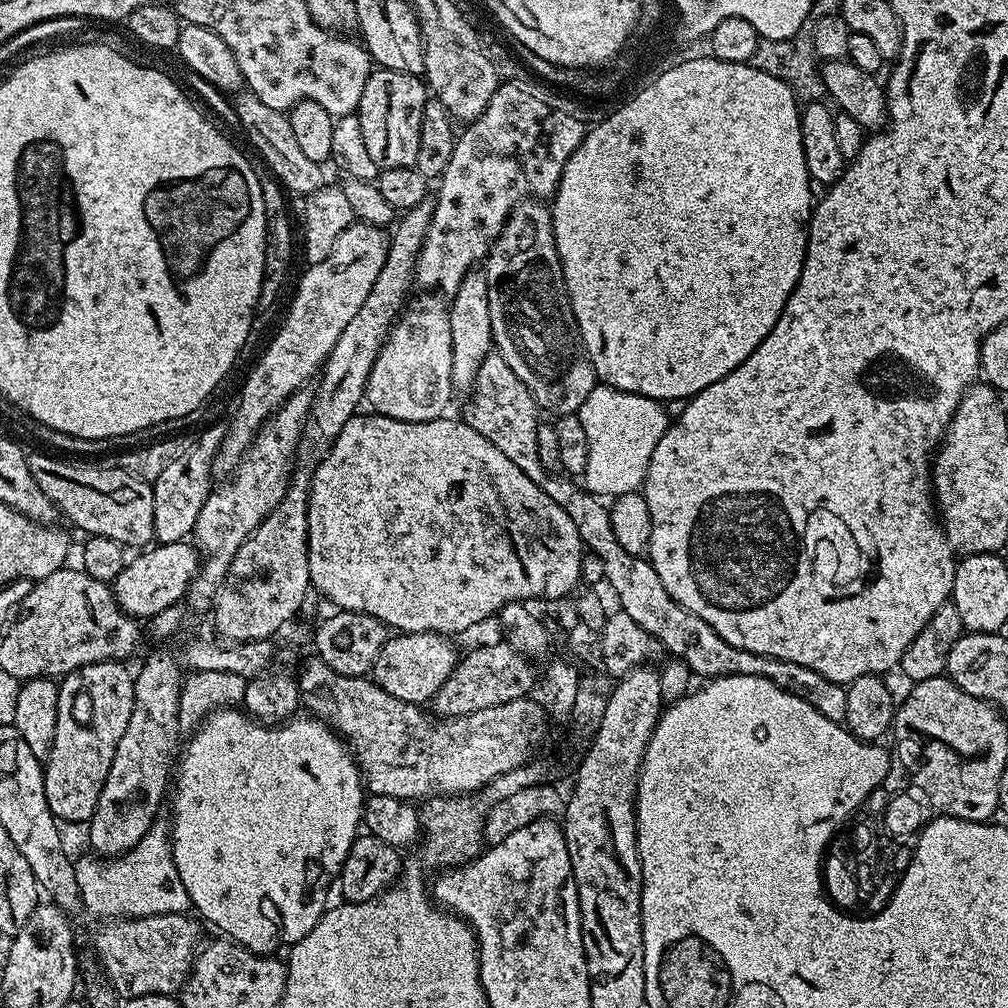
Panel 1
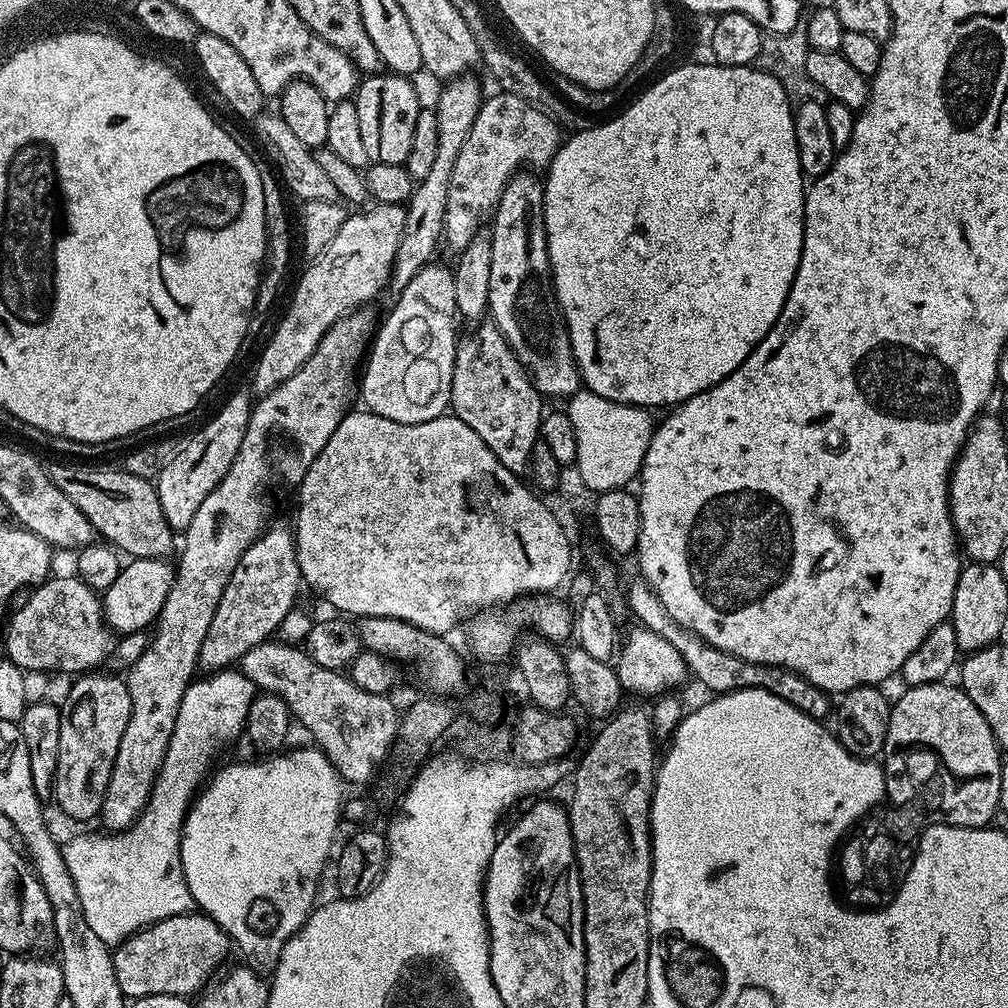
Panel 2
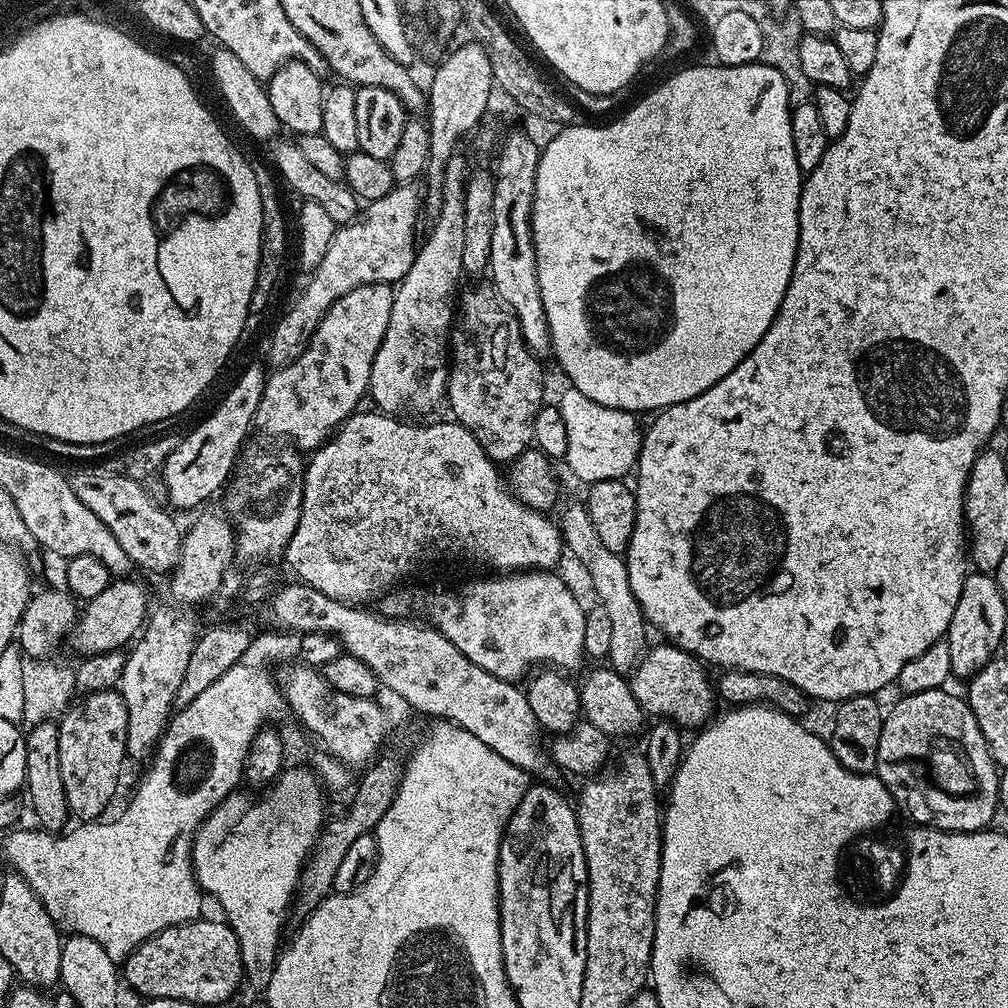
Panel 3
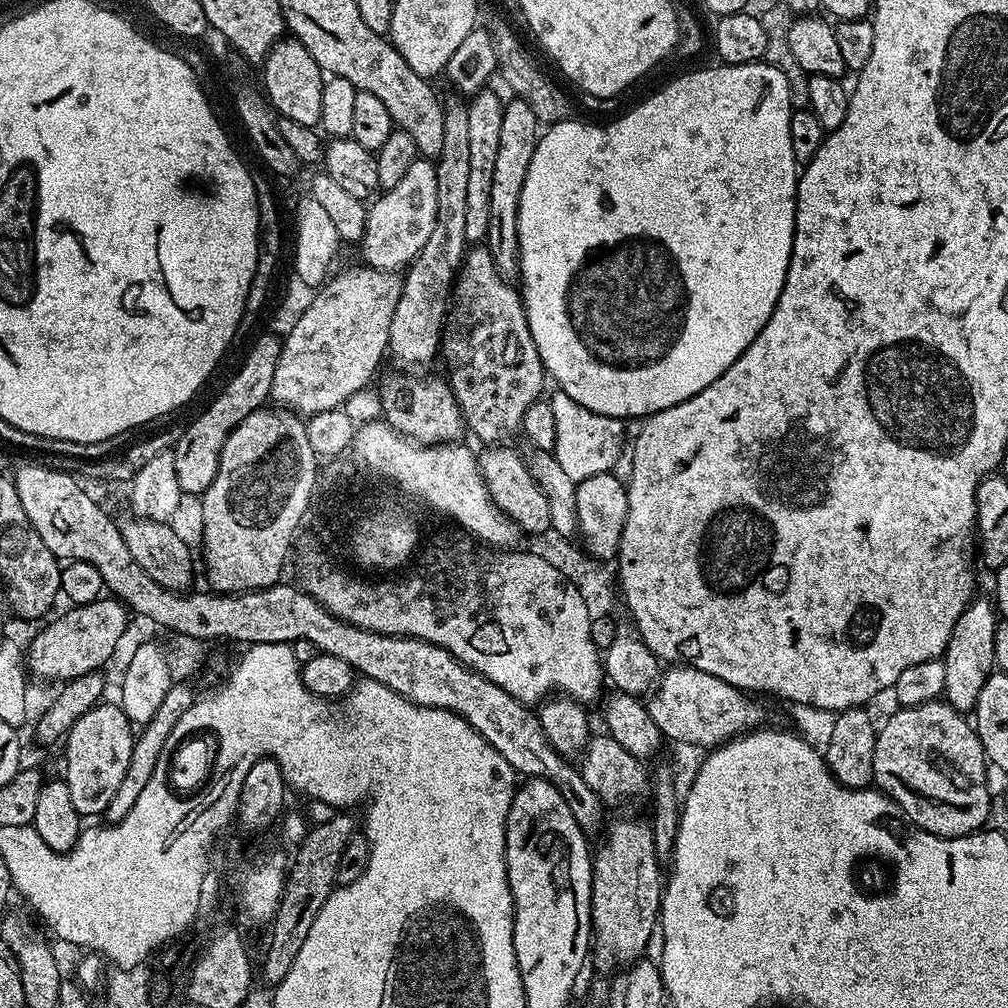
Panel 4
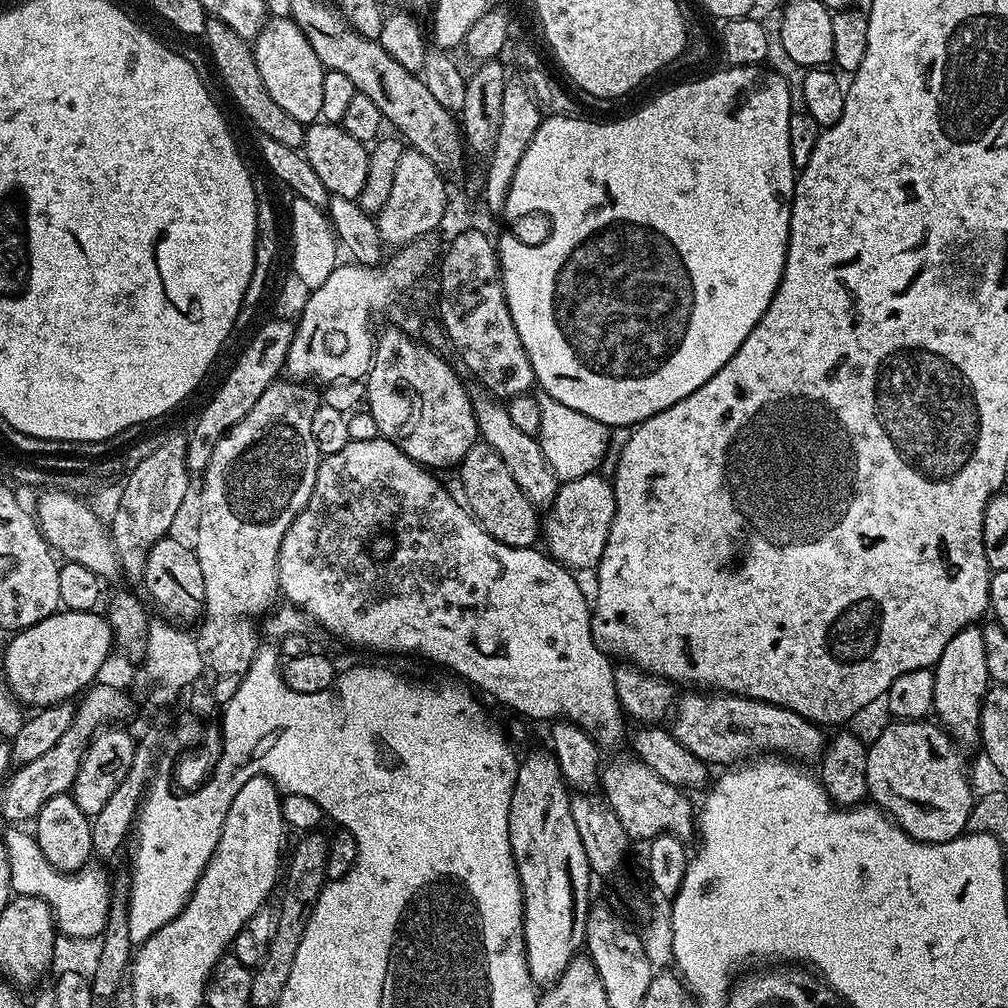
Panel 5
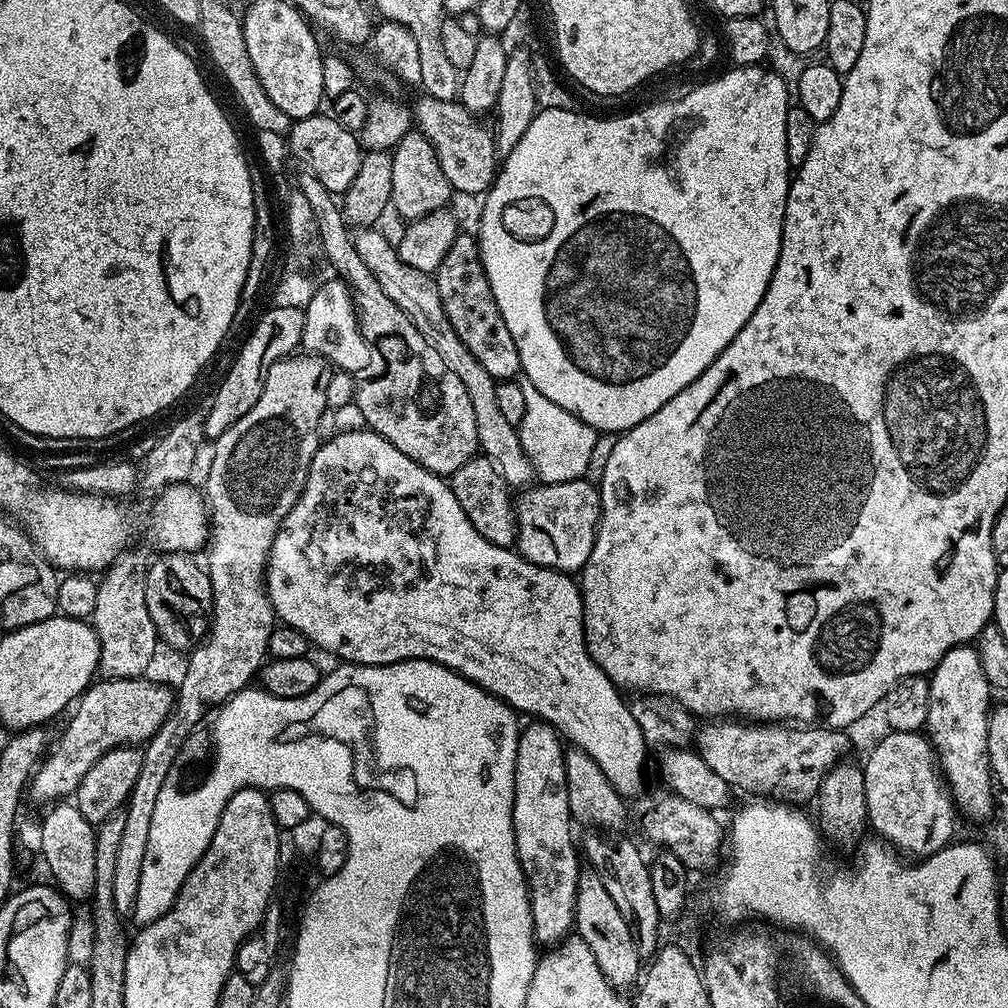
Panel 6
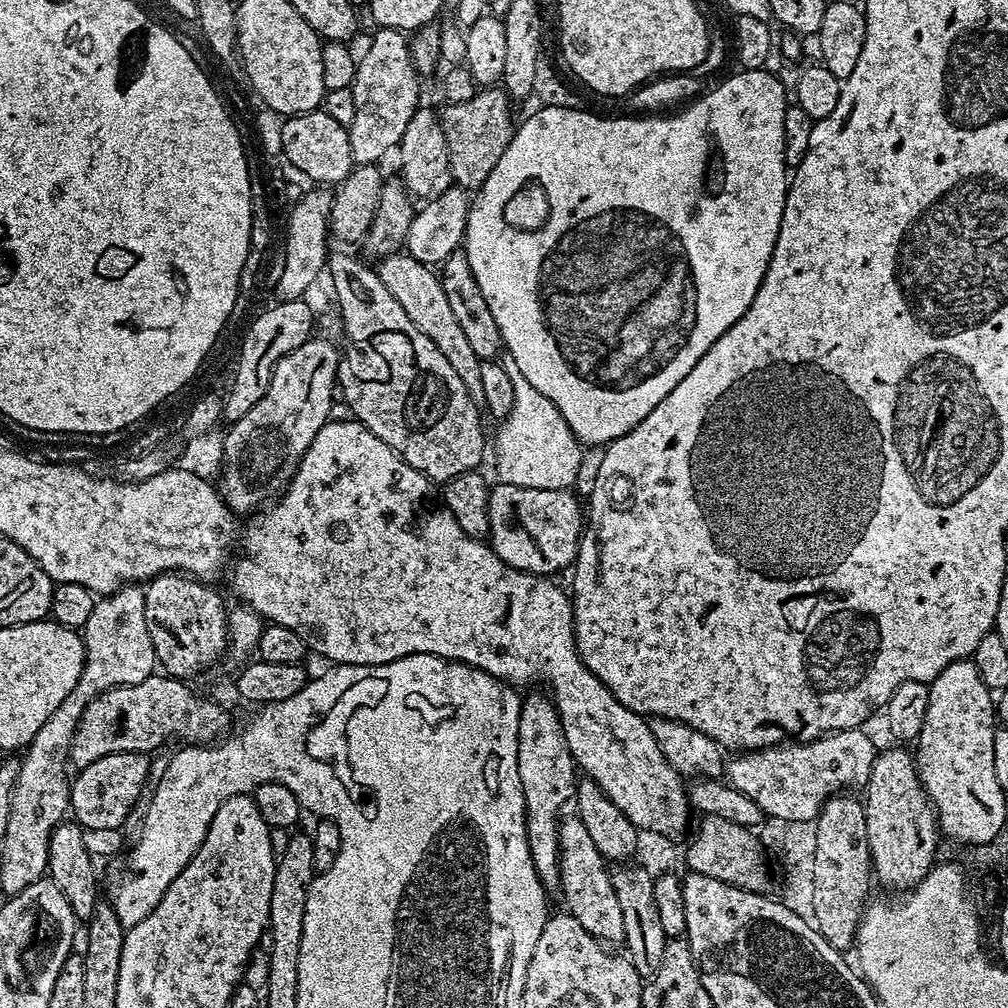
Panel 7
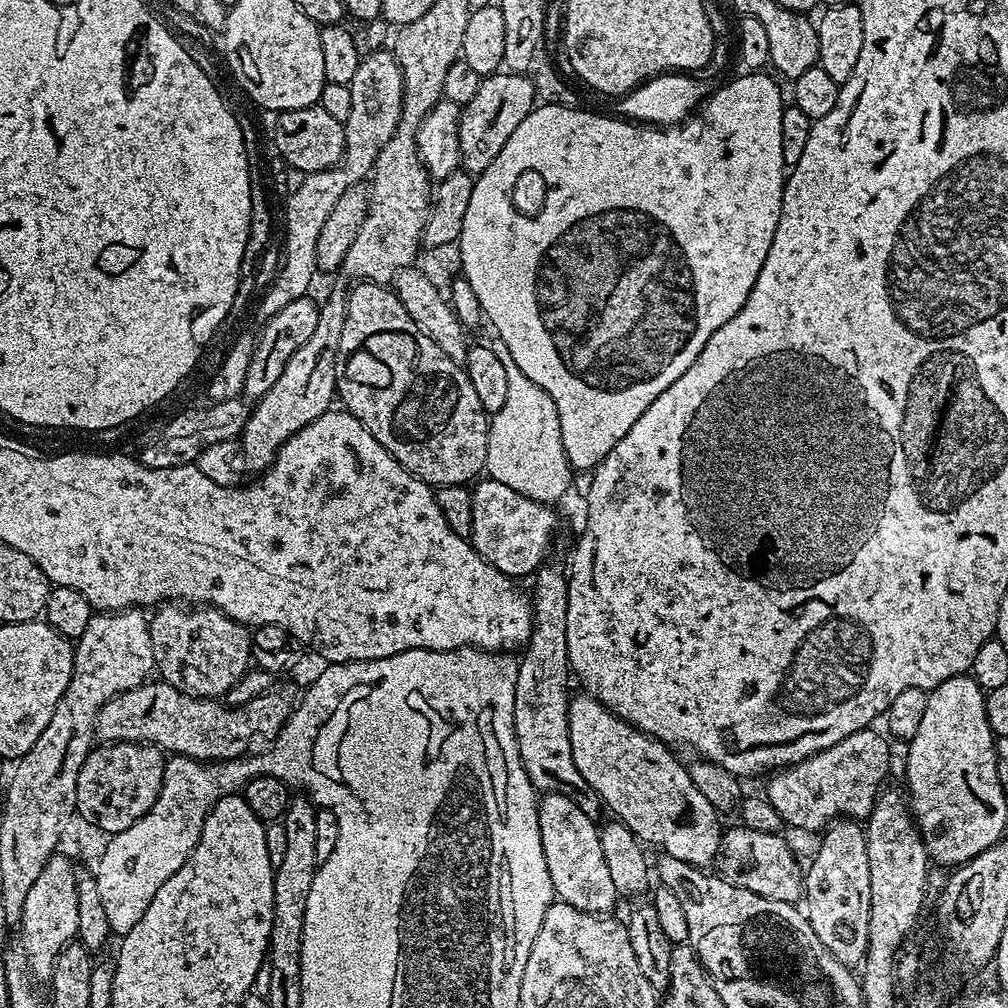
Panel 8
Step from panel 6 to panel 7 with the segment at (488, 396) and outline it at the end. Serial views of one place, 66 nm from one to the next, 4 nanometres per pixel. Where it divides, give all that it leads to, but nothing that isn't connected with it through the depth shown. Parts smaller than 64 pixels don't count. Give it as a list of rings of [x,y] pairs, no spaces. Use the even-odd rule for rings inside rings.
[[[400,252],[383,257],[379,263],[378,271],[382,286],[386,286],[386,290],[390,290],[390,294],[394,294],[398,306],[402,306],[402,310],[406,310],[410,322],[414,322],[414,326],[418,326],[418,330],[422,330],[422,334],[426,334],[426,338],[430,338],[430,342],[434,342],[434,346],[438,346],[438,350],[442,350],[446,362],[450,362],[450,366],[454,366],[458,378],[462,378],[462,386],[466,386],[472,401],[477,406],[483,405],[480,359],[478,354],[474,354],[474,349],[471,348],[461,324],[458,323],[456,315],[450,307],[450,302],[442,290],[439,275],[429,265]]]

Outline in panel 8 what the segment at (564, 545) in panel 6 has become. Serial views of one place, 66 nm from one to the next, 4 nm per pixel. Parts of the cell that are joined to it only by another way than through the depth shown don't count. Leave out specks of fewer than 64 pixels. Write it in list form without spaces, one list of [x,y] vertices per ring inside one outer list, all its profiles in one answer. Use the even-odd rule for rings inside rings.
[[[480,478],[471,485],[472,494],[472,548],[490,566],[502,570],[502,574],[513,578],[531,577],[545,563],[544,555],[548,552],[548,543],[552,540],[552,531],[556,528],[556,516],[549,505],[538,502],[534,498],[526,498],[526,494],[518,494],[510,490],[510,486],[502,486],[502,482],[491,478]]]

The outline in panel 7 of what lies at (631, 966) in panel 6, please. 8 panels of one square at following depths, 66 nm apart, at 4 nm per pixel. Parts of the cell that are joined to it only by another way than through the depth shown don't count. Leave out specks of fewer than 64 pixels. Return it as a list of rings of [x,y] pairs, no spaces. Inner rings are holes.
[[[575,814],[561,815],[558,842],[560,843],[560,887],[564,892],[567,911],[586,931],[601,941],[623,941],[622,906],[618,906],[618,894],[614,894],[612,873],[604,855],[594,846],[594,838],[590,838],[586,826],[582,826],[579,816]]]

